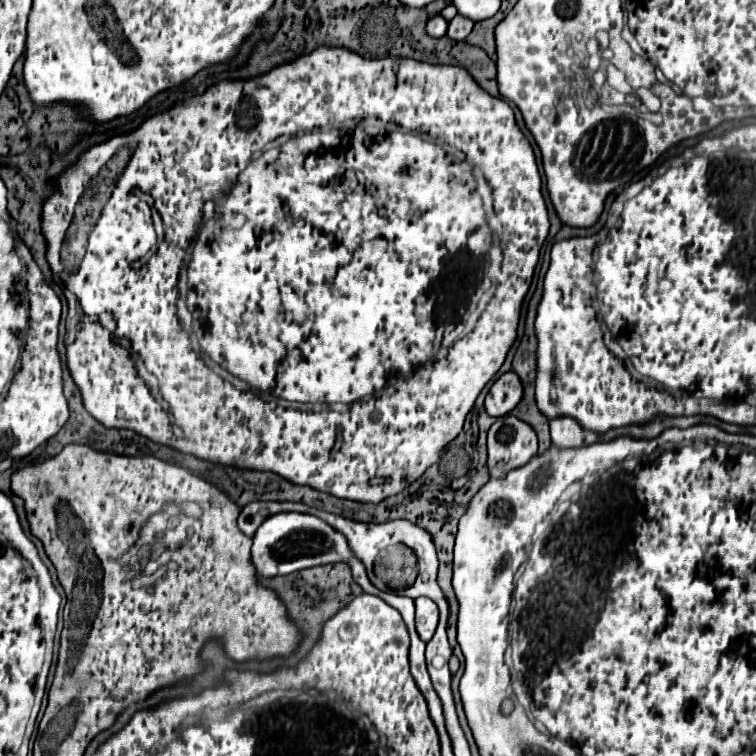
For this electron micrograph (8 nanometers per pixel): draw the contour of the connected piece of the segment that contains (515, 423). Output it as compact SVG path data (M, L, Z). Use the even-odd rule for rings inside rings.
M500 417L488 431L490 477L504 477L510 469L526 465L538 453L534 429L512 417Z

